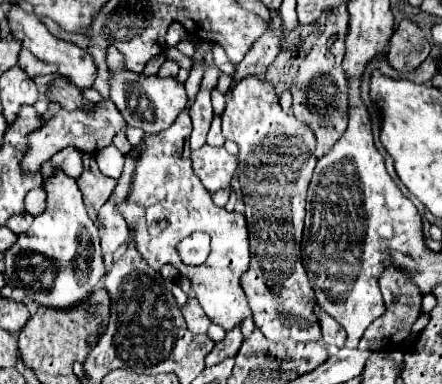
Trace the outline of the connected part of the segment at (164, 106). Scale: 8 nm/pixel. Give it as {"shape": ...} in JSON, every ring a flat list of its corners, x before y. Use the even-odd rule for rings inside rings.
{"shape":[[110,47,108,49,108,65,112,71,110,99,114,101,114,105,118,107,122,117,126,119,126,123,130,127,140,127,148,135,168,129,172,125,172,121,176,121,176,117,188,105,188,95,184,91,184,85,172,77,156,77,156,75,144,77,142,73,124,71,120,59,122,59,122,55,118,53,118,49]]}

